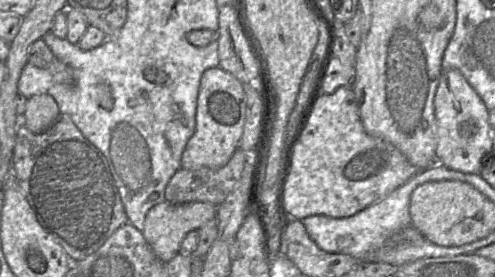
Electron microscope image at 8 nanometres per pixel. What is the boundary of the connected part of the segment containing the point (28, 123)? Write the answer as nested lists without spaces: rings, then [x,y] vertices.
[[[41,94],[26,100],[22,121],[30,132],[41,134],[51,128],[60,116],[61,113],[54,98]]]

